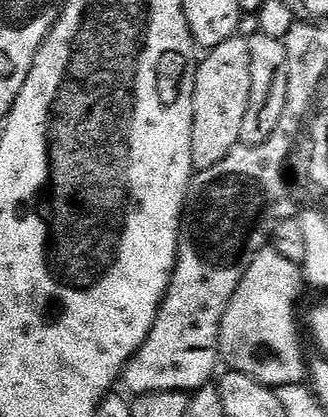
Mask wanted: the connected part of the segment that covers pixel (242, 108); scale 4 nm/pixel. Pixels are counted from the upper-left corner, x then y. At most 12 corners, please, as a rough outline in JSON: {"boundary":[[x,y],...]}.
{"boundary":[[235,35],[198,62],[195,170],[240,144],[252,54]]}

